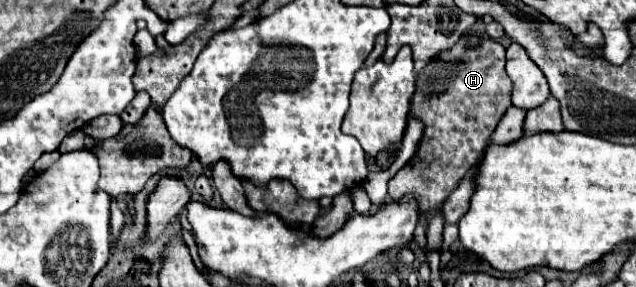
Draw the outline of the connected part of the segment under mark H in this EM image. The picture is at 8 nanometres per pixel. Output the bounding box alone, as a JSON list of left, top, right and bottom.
[388,35,512,215]

